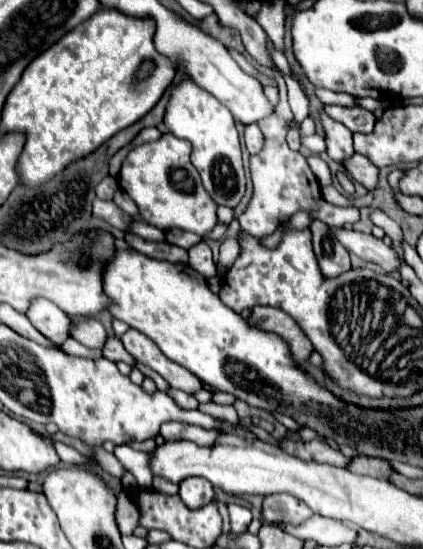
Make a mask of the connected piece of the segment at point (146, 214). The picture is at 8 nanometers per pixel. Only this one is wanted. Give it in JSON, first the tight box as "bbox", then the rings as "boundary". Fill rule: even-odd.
{"bbox":[119,133,217,237],"boundary":[[[165,133],[159,141],[145,143],[129,151],[119,173],[119,187],[137,203],[145,223],[169,231],[181,229],[203,237],[217,225],[217,207],[201,185],[197,169],[189,161],[191,143]]]}

